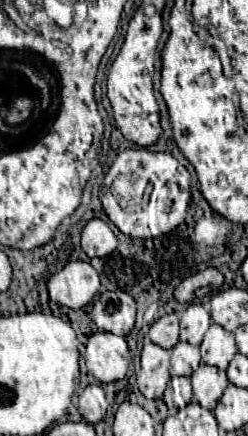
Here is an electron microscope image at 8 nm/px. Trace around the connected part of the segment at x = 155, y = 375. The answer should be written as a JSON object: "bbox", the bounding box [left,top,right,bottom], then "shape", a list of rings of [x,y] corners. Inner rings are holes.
{"bbox":[137,340,169,398],"shape":[[[145,340],[141,352],[141,370],[137,372],[137,386],[145,398],[161,398],[169,382],[169,350]]]}

